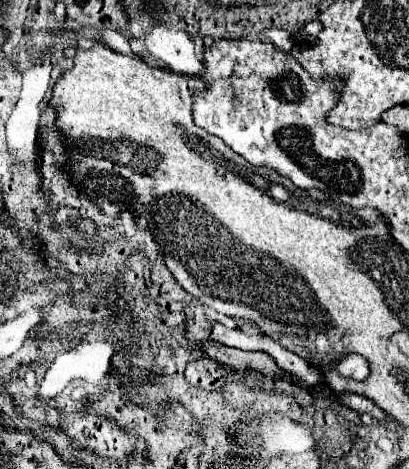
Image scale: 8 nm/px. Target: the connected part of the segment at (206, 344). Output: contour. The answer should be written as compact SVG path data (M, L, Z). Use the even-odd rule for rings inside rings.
M203 341L203 343L197 343L197 347L209 355L211 359L215 361L221 361L233 369L249 369L249 371L259 371L263 373L265 377L269 379L291 379L289 375L283 375L273 357L269 357L267 353L261 353L261 351L241 351L241 349L235 349L235 347L227 347L227 345L221 345L217 341Z

